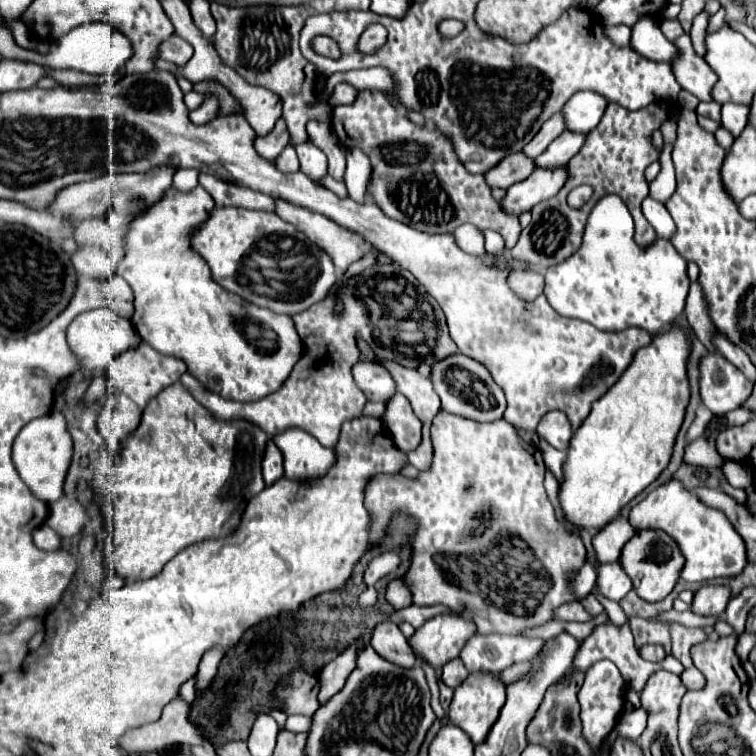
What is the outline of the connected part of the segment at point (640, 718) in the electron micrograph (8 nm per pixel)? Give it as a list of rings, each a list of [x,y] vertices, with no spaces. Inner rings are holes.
[[[642,707],[630,713],[622,713],[616,725],[618,737],[630,739],[630,741],[638,741],[644,729],[646,729],[646,711]]]

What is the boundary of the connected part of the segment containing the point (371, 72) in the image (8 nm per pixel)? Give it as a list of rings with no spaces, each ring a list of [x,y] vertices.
[[[372,67],[372,69],[360,69],[360,71],[348,71],[348,73],[334,73],[332,77],[326,80],[326,92],[319,95],[319,99],[327,101],[331,95],[333,88],[338,83],[350,83],[356,89],[376,89],[382,91],[394,105],[402,105],[400,97],[396,95],[396,79],[392,77],[392,73],[388,73],[388,69],[384,67]]]

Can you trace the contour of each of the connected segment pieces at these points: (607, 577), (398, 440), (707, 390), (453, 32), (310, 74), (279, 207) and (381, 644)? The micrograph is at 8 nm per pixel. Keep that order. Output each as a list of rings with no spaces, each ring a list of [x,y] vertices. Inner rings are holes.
[[[616,561],[612,565],[602,565],[600,567],[600,575],[598,575],[598,587],[600,593],[608,599],[620,601],[630,589],[632,589],[632,581],[630,577],[624,573],[622,565]]]
[[[396,393],[396,397],[388,399],[386,413],[382,415],[386,433],[394,439],[394,443],[404,451],[412,451],[422,441],[422,423],[412,413],[412,407],[408,405],[408,399],[402,393]]]
[[[708,353],[700,361],[700,395],[714,415],[740,409],[752,393],[752,383],[720,353]]]
[[[444,19],[440,21],[440,35],[442,39],[452,39],[464,29],[464,23],[458,19]]]
[[[212,3],[212,15],[216,19],[214,49],[220,59],[236,69],[248,83],[266,87],[274,91],[284,103],[284,119],[288,123],[292,141],[306,141],[306,123],[310,119],[330,121],[332,107],[328,103],[316,103],[314,83],[316,71],[302,57],[298,49],[298,35],[308,19],[310,11],[306,5],[250,5],[250,7],[226,7],[222,3]]]
[[[276,199],[274,205],[276,215],[282,221],[296,225],[296,229],[300,229],[312,243],[316,243],[332,257],[336,271],[346,271],[350,263],[362,257],[364,239],[358,237],[356,233],[350,233],[348,229],[342,229],[328,217],[304,209],[300,205],[292,205],[282,199]]]
[[[388,621],[386,623],[380,623],[376,627],[374,637],[372,637],[372,647],[374,647],[374,651],[382,659],[392,661],[398,667],[412,669],[412,667],[418,667],[420,665],[416,653],[408,645],[406,637],[400,633],[400,629],[396,625],[392,625]]]

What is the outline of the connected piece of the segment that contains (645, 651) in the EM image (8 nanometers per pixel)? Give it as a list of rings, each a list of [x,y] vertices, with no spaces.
[[[644,645],[638,649],[638,653],[644,661],[652,661],[652,663],[660,663],[666,657],[666,651],[660,645]]]

